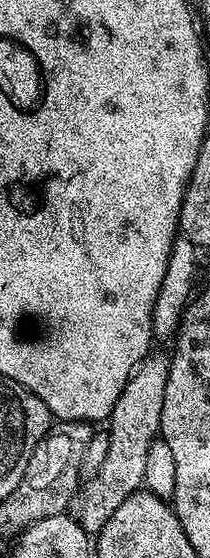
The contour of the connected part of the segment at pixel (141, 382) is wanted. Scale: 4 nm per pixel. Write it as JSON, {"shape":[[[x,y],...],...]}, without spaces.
{"shape":[[[158,350],[151,351],[134,369],[134,375],[124,386],[120,398],[116,398],[116,406],[108,417],[108,455],[96,478],[79,483],[68,509],[69,516],[88,534],[97,534],[104,522],[112,518],[116,506],[143,487],[148,450],[160,436],[160,414],[164,410],[164,386],[168,382],[170,362],[167,353],[165,356]]]}

